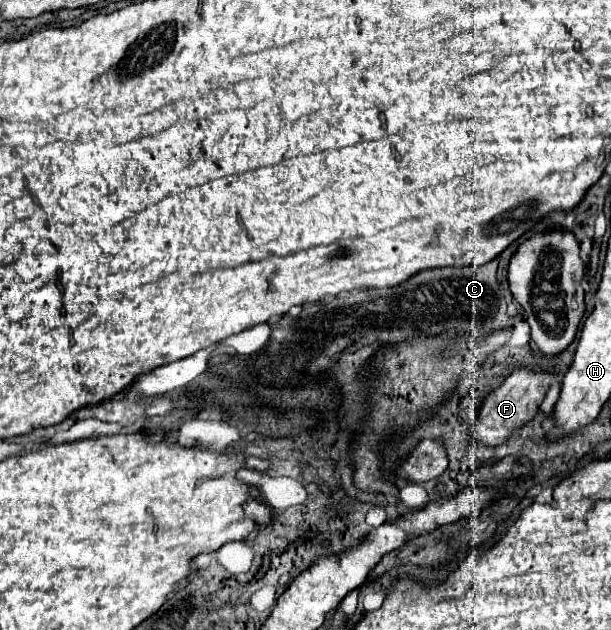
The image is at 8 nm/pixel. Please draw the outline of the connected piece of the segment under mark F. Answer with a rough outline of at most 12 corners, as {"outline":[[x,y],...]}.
{"outline":[[516,370],[484,402],[476,432],[500,446],[532,420],[552,374]]}

